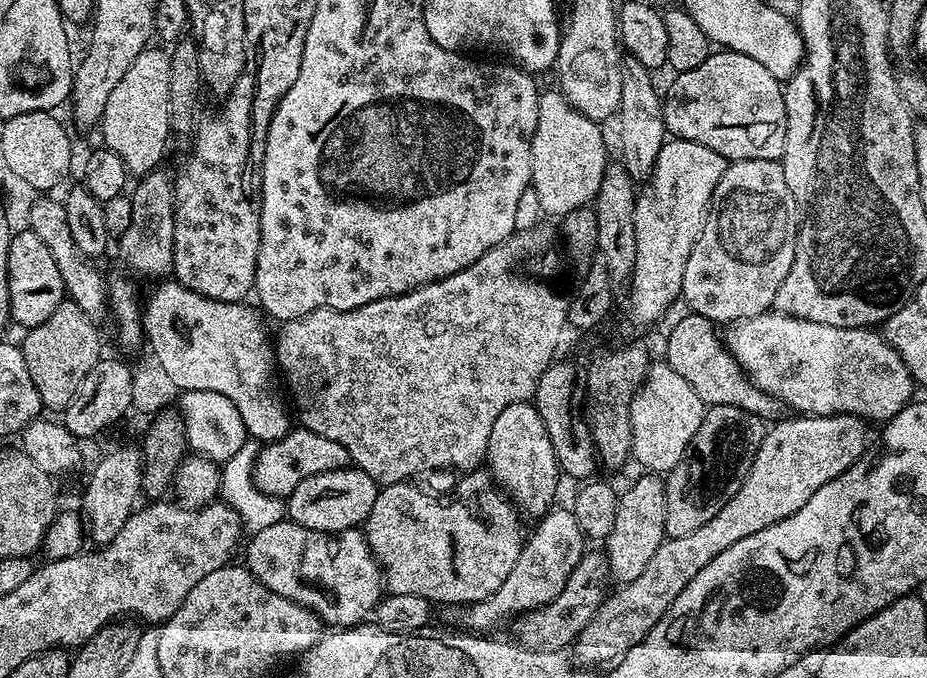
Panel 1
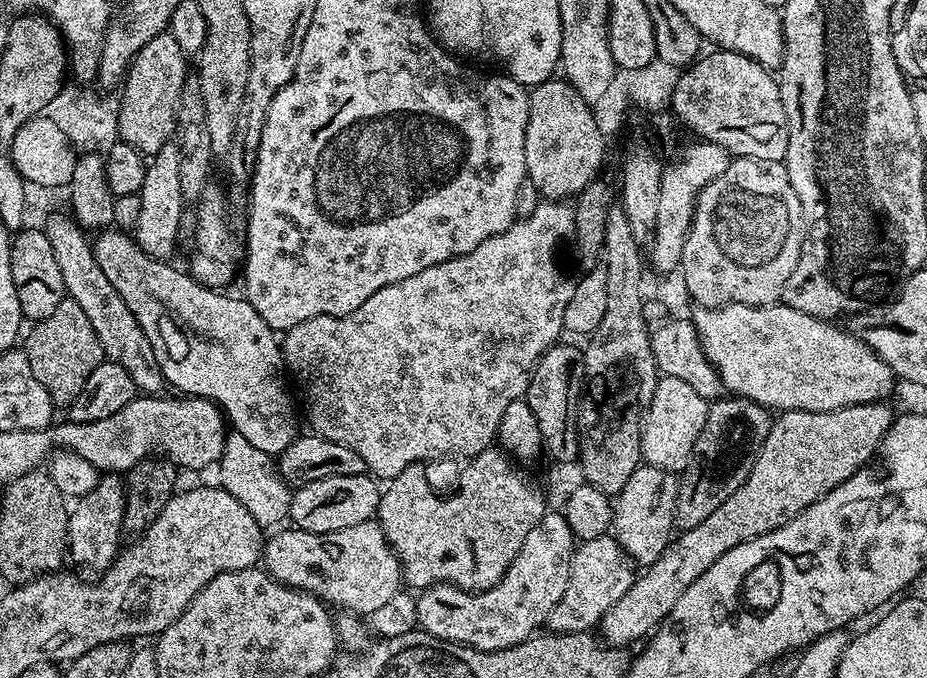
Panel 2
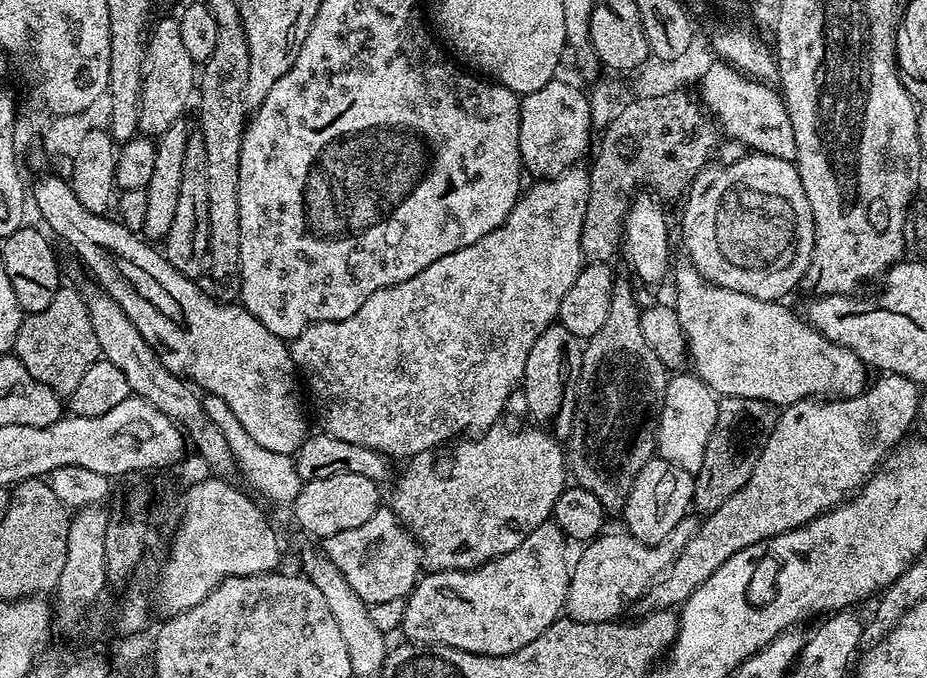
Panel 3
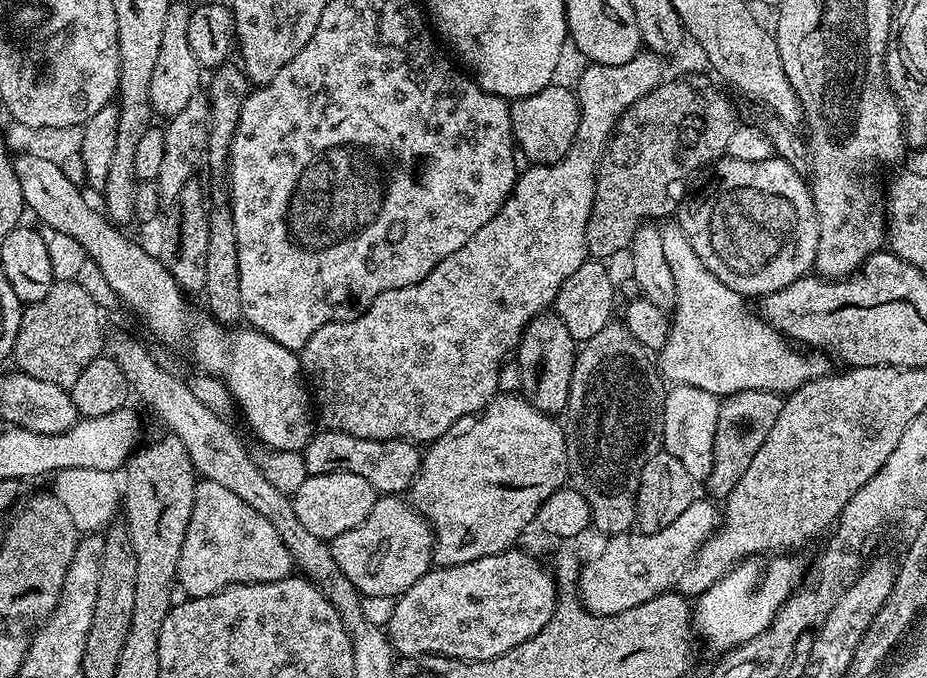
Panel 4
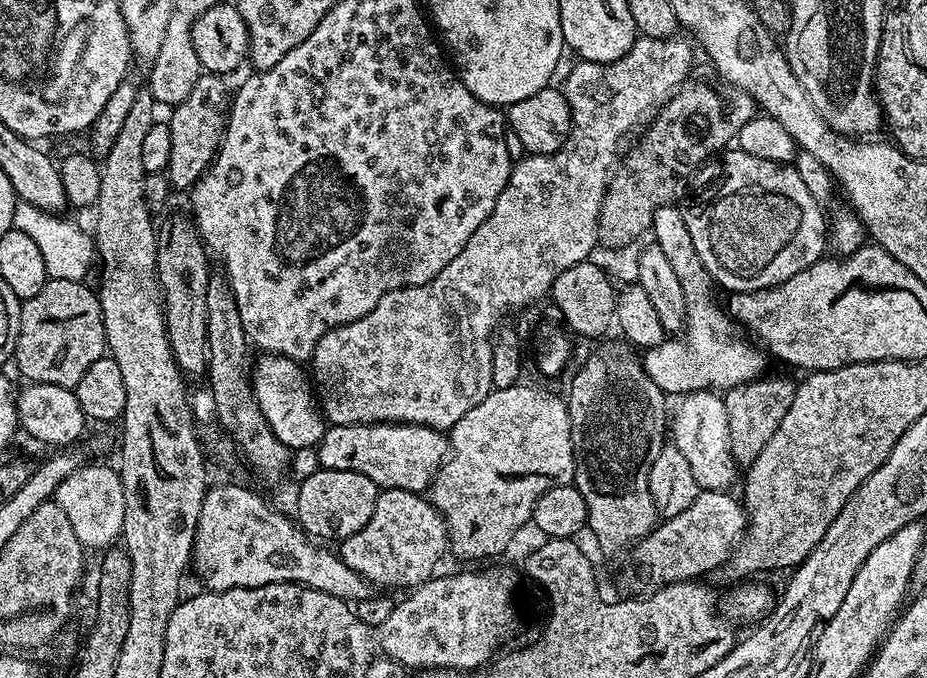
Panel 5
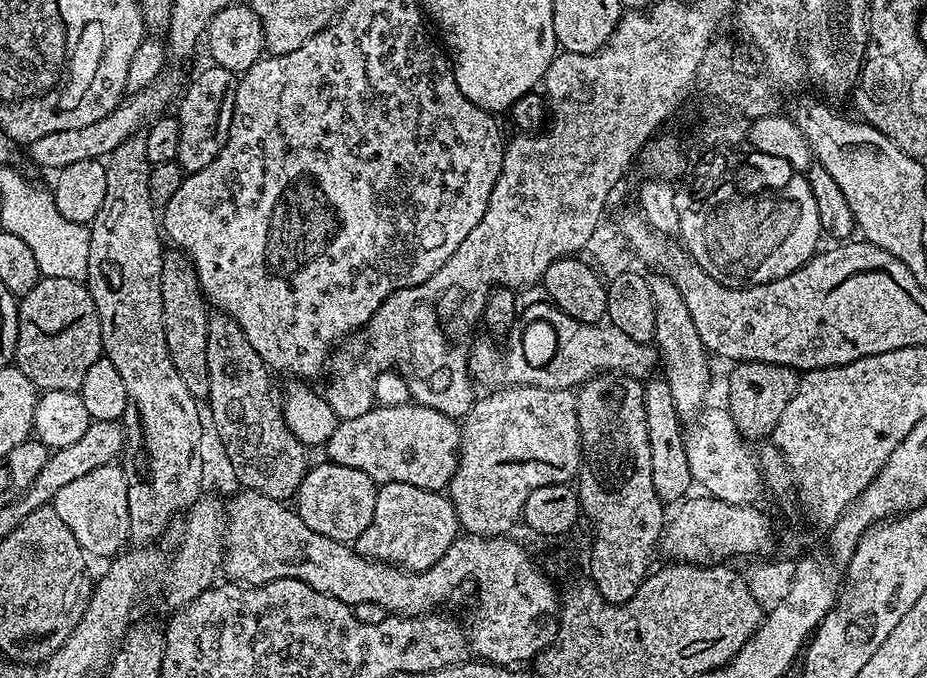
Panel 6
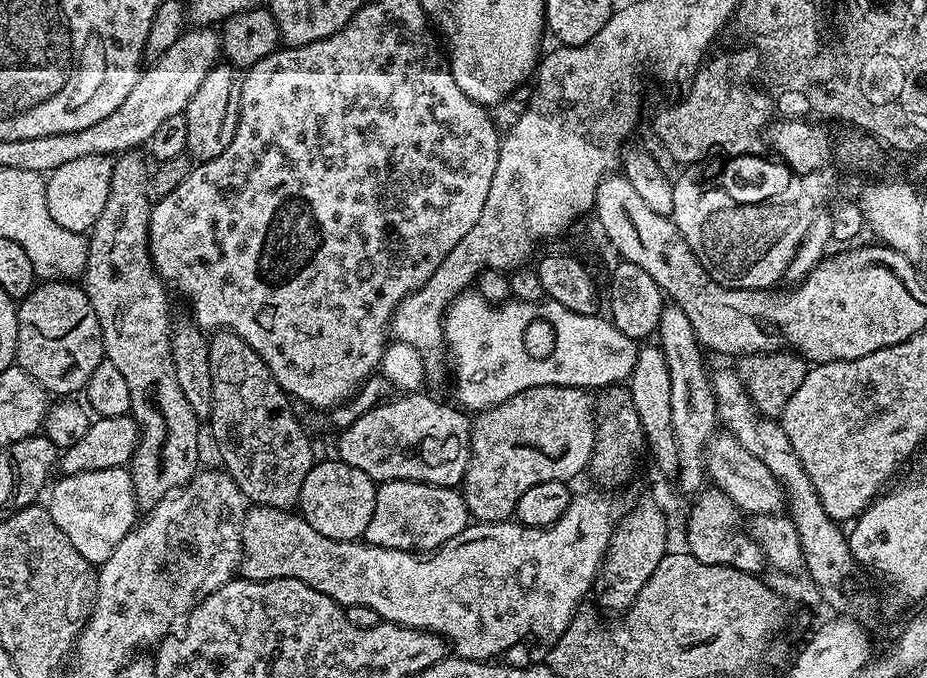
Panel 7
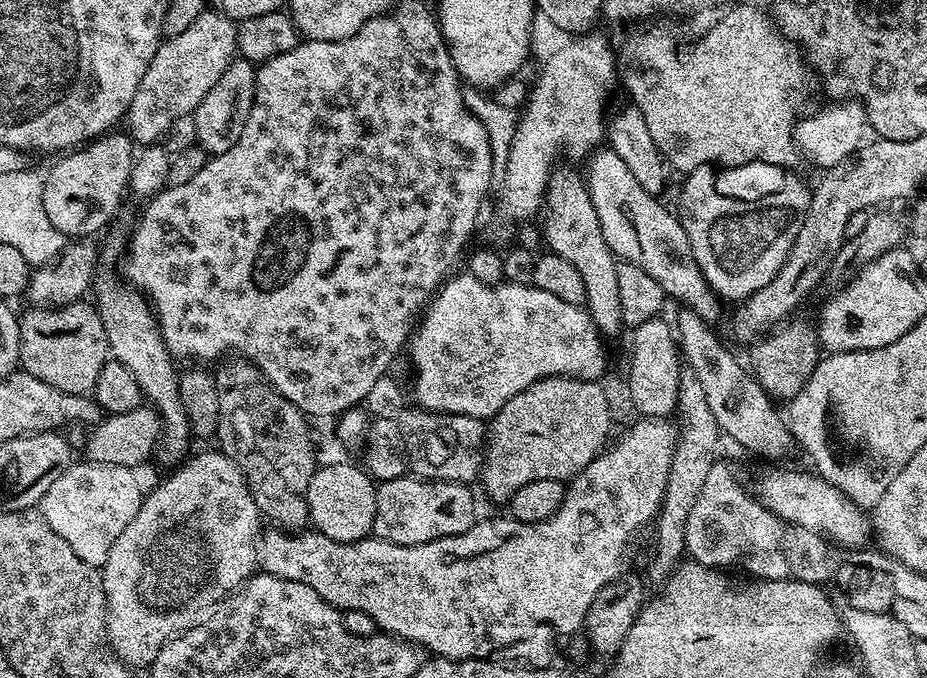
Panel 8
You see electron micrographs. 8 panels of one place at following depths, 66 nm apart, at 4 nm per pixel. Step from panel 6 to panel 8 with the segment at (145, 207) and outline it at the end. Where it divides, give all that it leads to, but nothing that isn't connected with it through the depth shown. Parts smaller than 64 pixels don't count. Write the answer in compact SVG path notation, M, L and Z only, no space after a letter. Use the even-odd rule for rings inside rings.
M113 227L103 237L104 244L102 240L98 248L98 267L94 277L94 293L96 292L94 307L99 312L102 326L106 330L111 359L122 362L122 366L126 366L126 370L134 374L134 382L138 382L145 401L160 415L158 456L164 460L179 461L188 448L190 433L186 410L182 406L180 397L178 368L166 350L160 333L160 324L156 320L156 314L148 297L139 288L133 288L131 284L125 282L121 273L117 271L128 247L130 236L127 231L115 228Z

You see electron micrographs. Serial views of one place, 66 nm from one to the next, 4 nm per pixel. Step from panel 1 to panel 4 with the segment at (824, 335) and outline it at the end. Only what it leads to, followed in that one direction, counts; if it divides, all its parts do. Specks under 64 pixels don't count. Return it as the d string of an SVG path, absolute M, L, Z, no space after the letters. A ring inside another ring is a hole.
M678 222L668 223L672 224L663 225L660 233L662 251L674 274L676 306L670 316L668 340L658 352L658 367L665 381L673 385L698 386L698 390L706 390L714 397L723 398L730 394L738 394L742 390L766 390L787 394L798 390L806 382L829 375L830 360L825 353L797 346L780 329L768 323L759 311L752 309L751 312L748 309L749 301L739 292L730 290L730 286L719 280L702 262L702 258L698 258L694 246L690 246L686 230L682 230Z

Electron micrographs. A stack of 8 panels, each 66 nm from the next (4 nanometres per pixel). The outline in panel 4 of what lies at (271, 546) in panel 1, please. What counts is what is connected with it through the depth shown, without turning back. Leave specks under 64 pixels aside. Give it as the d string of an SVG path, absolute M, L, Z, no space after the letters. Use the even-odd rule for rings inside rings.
M384 494L374 502L374 510L354 530L338 534L331 542L334 562L365 596L398 598L434 564L434 537L428 520L400 494Z

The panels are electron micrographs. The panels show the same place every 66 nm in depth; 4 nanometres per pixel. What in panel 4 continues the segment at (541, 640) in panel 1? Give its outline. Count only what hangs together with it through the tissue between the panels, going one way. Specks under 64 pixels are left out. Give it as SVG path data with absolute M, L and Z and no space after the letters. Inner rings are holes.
M697 498L670 522L670 526L662 526L657 532L642 532L633 530L631 532L620 532L617 536L608 536L608 545L593 558L585 563L580 570L580 601L590 611L599 616L613 616L622 614L622 610L630 610L634 606L642 606L650 602L655 596L667 592L679 581L680 575L688 569L688 565L698 554L700 547L716 533L722 519L722 512L719 507L712 504L708 498Z

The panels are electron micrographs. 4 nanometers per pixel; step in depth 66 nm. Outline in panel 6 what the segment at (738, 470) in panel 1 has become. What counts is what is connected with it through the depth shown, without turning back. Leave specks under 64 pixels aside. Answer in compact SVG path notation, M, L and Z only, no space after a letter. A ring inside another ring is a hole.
M753 360L737 363L733 368L736 369L728 376L728 413L734 418L745 441L763 441L771 437L778 426L778 418L782 418L786 406L790 406L790 398L794 398L800 385L800 376L797 369Z

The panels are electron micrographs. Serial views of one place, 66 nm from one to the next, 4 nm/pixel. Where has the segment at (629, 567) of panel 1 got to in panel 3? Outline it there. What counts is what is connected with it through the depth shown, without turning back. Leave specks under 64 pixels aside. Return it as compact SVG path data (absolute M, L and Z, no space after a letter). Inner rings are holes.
M653 458L638 470L638 478L634 478L634 486L630 486L630 494L622 509L623 527L629 536L638 538L643 544L662 542L689 515L694 494L693 473L682 470L682 466L674 466L674 462L666 462Z

